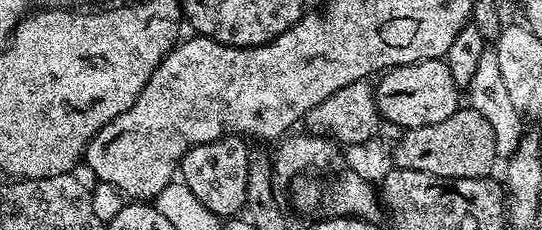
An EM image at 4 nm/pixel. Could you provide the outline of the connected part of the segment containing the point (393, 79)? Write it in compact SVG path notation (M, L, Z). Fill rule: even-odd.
M443 59L394 66L386 70L385 75L380 76L373 85L380 118L384 122L392 121L399 125L400 130L425 127L429 123L441 123L441 119L449 119L449 115L460 108L459 93L461 87L453 83L453 75L449 75L449 67Z

